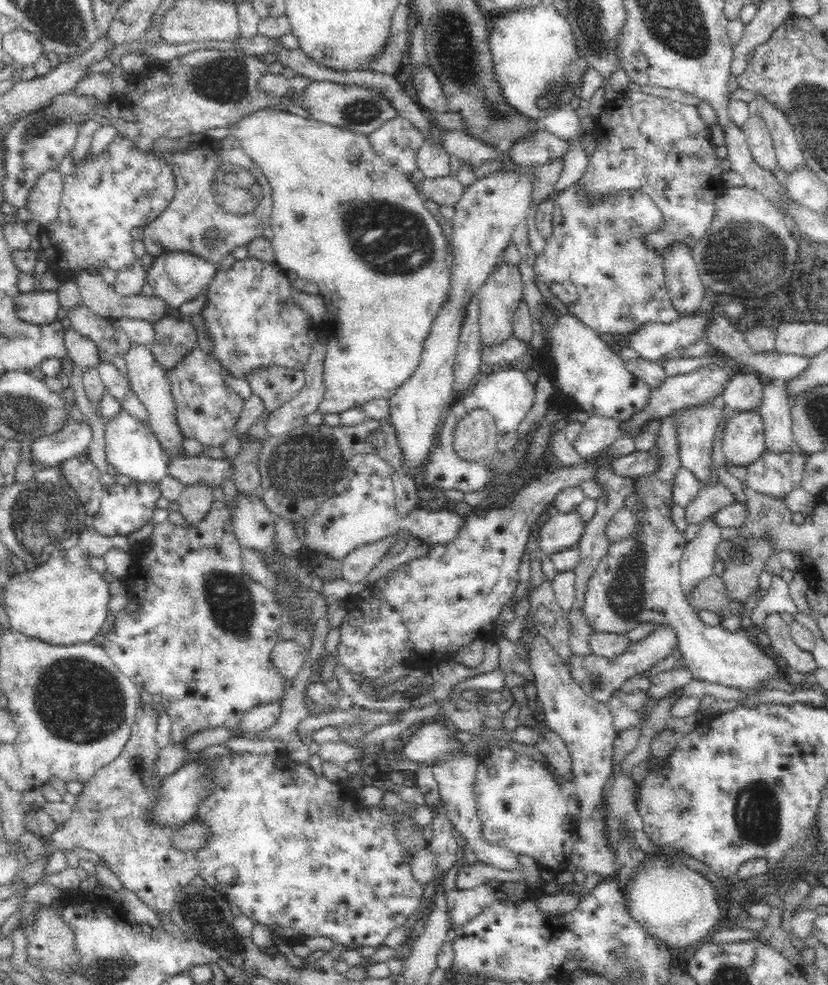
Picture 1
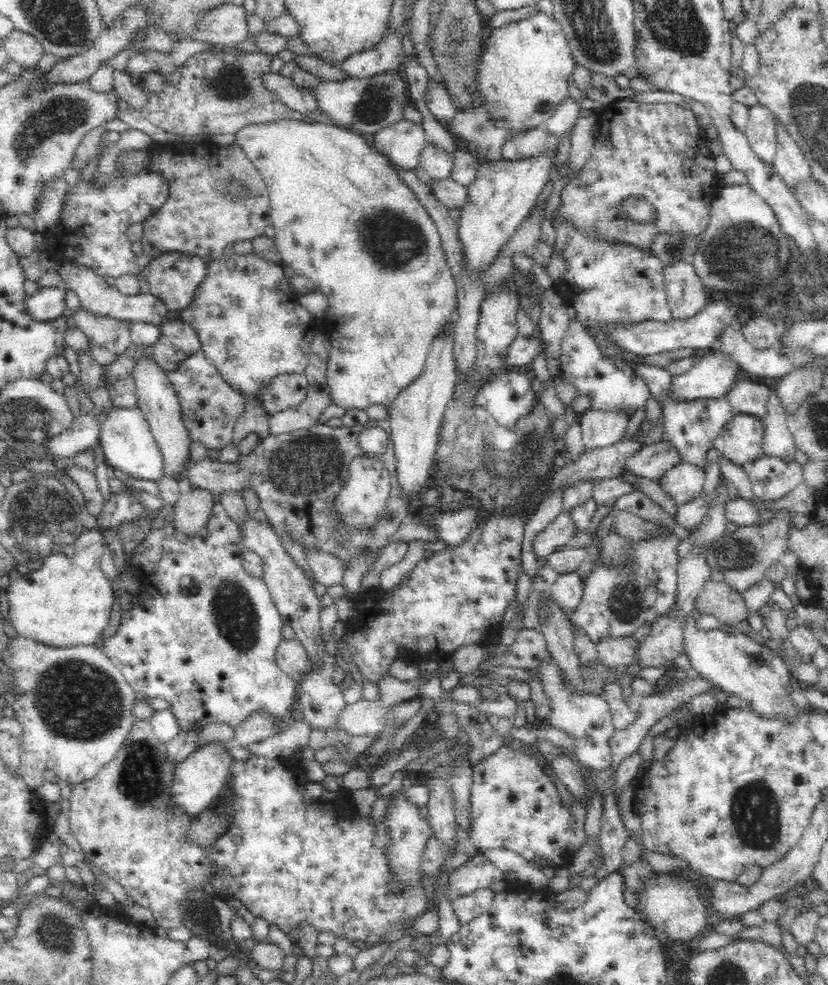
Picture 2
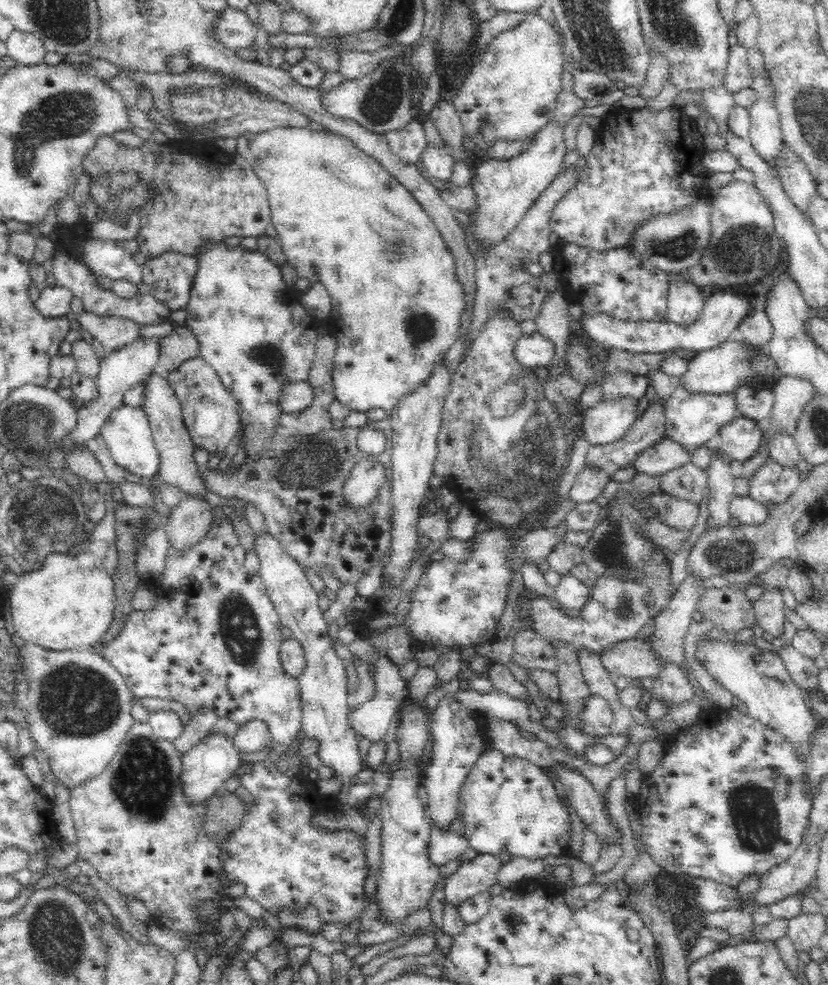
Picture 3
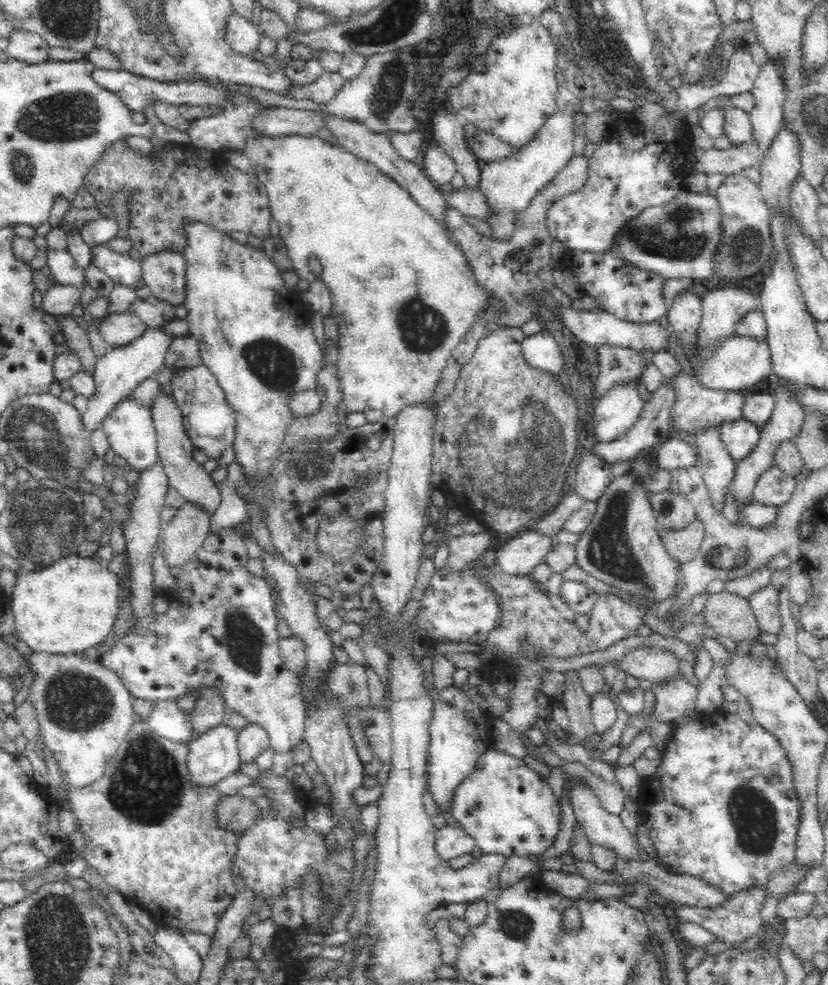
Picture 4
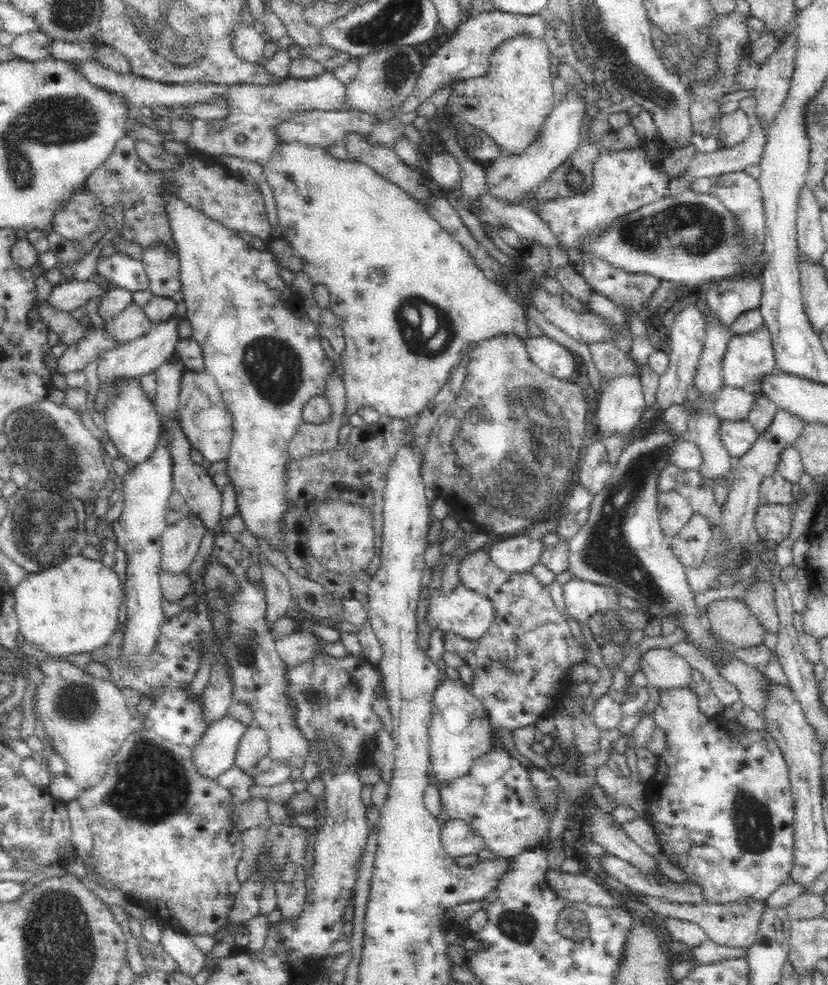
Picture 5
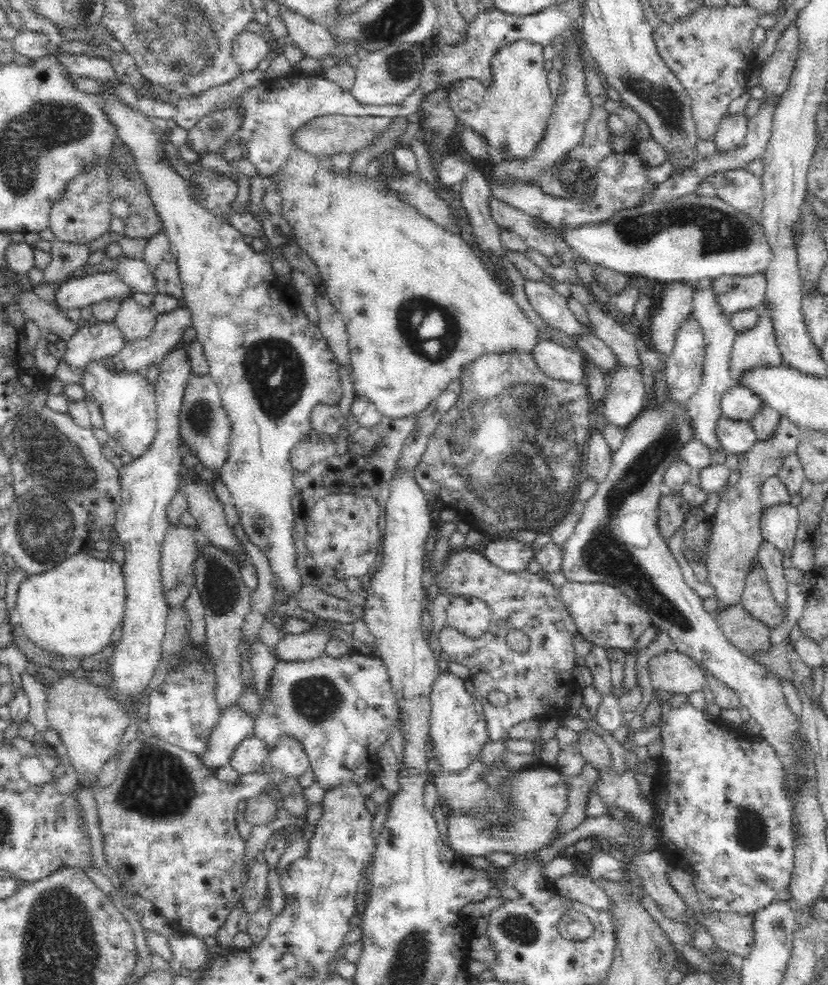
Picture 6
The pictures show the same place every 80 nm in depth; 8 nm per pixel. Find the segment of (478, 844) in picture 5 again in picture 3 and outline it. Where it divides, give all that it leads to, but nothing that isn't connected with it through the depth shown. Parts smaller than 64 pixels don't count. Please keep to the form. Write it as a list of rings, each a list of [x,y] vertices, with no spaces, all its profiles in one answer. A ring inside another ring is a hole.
[[[433,826],[428,843],[428,862],[440,866],[457,860],[469,848],[469,842],[456,832],[442,833]]]

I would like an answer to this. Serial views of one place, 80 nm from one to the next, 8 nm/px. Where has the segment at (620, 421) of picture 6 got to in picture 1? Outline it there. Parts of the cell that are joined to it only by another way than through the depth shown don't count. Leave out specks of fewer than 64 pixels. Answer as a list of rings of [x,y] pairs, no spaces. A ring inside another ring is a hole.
[[[591,415],[575,438],[573,451],[583,459],[595,458],[600,451],[613,444],[618,438],[620,422]]]

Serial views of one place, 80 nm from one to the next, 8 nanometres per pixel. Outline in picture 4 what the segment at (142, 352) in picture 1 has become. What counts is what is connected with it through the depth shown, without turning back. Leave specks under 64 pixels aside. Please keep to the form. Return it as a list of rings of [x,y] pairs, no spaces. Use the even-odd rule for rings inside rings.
[[[158,384],[148,408],[150,408],[152,421],[154,422],[159,463],[166,475],[168,486],[180,492],[184,500],[200,503],[211,514],[219,507],[221,501],[220,489],[202,468],[202,464],[194,459],[192,454],[194,454],[195,446],[192,444],[188,433],[186,433],[181,409],[174,401],[174,397],[170,392],[164,391],[164,388]]]

